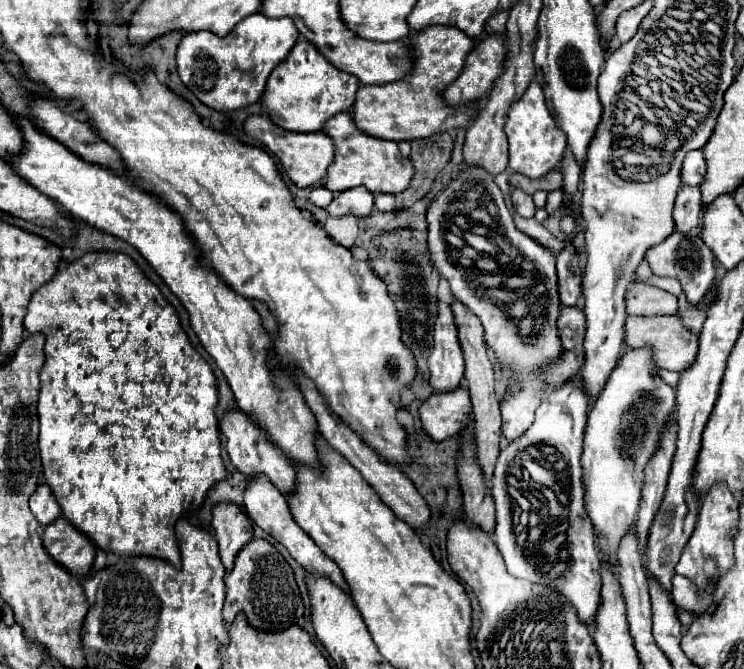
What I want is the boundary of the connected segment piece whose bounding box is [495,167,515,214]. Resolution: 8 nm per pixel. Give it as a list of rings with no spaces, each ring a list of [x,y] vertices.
[[[507,167],[502,173],[495,176],[495,182],[497,183],[497,185],[499,186],[499,188],[501,189],[501,191],[504,194],[506,206],[508,207],[511,214],[513,214],[515,210],[514,210],[514,207],[513,207],[513,204],[511,201],[511,196],[509,195],[510,194],[509,193],[509,191],[510,191],[510,187],[509,187],[510,175],[511,175],[511,171]]]

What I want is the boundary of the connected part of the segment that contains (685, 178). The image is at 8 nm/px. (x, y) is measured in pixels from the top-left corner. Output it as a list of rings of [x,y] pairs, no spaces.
[[[690,151],[682,167],[682,185],[700,185],[706,175],[706,161],[702,151]]]

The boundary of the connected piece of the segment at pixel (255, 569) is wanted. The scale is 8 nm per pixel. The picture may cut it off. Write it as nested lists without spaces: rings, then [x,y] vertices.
[[[252,539],[250,545],[238,553],[232,573],[226,575],[226,603],[222,617],[226,623],[232,623],[238,613],[244,613],[254,629],[268,633],[288,629],[304,617],[304,603],[290,565],[264,539]]]

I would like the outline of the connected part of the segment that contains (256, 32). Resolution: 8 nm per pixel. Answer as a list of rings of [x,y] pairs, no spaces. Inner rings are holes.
[[[262,13],[244,17],[236,25],[236,35],[230,33],[228,37],[218,37],[210,31],[188,33],[180,41],[176,53],[178,75],[204,105],[216,111],[242,109],[260,101],[270,73],[290,53],[298,35],[290,17],[270,19]]]

